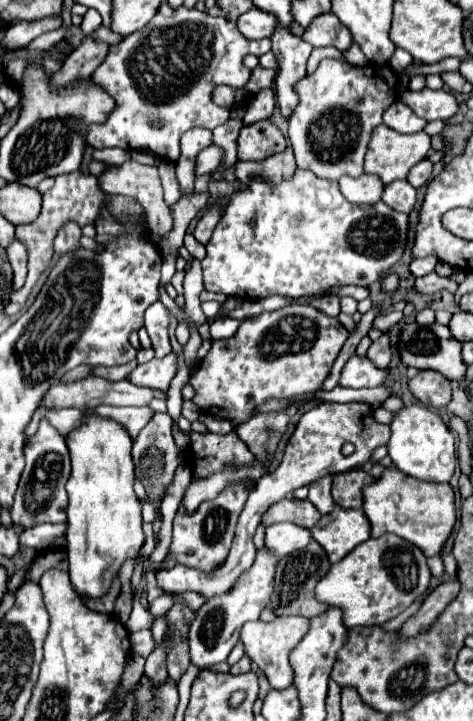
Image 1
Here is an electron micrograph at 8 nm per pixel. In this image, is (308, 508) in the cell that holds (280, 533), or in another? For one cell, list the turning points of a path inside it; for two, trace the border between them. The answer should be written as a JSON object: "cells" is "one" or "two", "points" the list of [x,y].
{"cells":"two","points":[[266,527],[269,527],[270,525],[275,525],[276,523],[290,522],[310,530]]}

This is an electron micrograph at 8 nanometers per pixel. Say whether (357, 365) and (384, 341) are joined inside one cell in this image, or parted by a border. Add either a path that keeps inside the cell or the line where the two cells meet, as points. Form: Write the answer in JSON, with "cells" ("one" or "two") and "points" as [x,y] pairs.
{"cells":"two","points":[[366,354],[378,367],[381,367],[382,369],[388,368]]}

